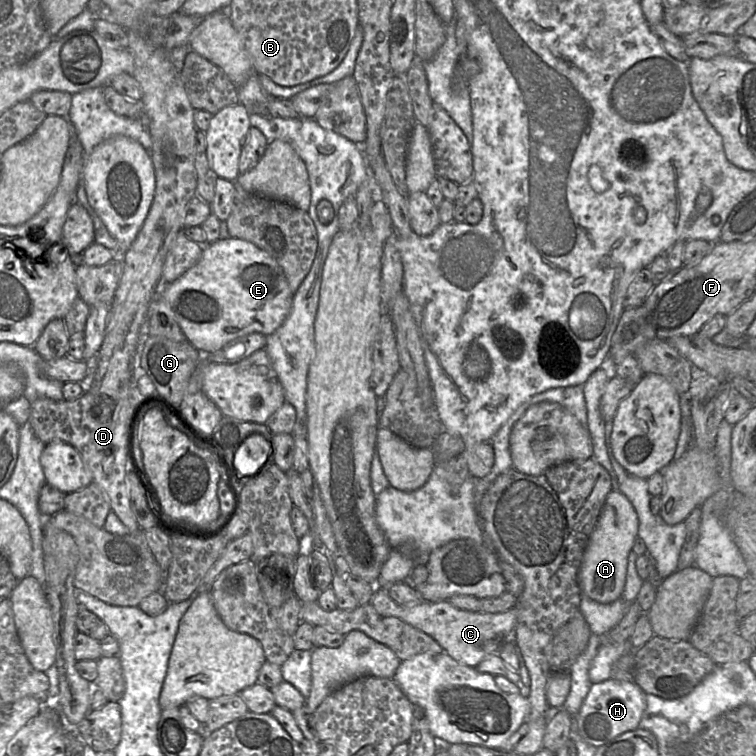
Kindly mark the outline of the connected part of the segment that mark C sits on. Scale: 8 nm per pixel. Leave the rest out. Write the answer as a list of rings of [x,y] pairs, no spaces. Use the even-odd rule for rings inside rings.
[[[377,587],[369,601],[385,617],[397,617],[414,628],[431,636],[445,653],[456,661],[476,667],[488,654],[497,653],[506,640],[513,640],[516,626],[515,606],[501,613],[472,612],[455,607],[449,601],[423,601],[413,606],[399,605],[392,600],[385,588]]]

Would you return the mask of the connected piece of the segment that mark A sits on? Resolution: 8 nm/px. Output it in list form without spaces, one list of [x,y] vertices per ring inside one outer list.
[[[617,490],[610,491],[580,564],[578,585],[583,595],[601,603],[621,598],[627,576],[628,555],[638,538],[638,528],[638,516],[629,499]]]

